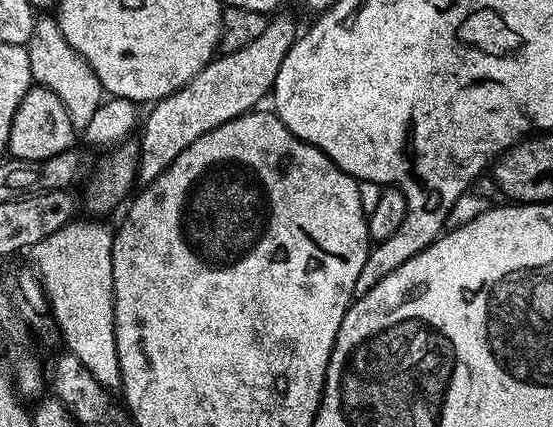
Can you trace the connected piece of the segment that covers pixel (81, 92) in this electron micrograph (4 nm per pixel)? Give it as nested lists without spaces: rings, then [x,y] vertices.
[[[42,16],[35,21],[34,31],[25,47],[34,82],[44,89],[50,89],[60,98],[75,128],[86,127],[104,101],[102,85],[96,72],[92,72],[88,60],[84,60],[84,56],[80,56],[80,52],[76,52],[68,40],[64,40],[64,32],[60,32],[57,21],[50,16]]]

